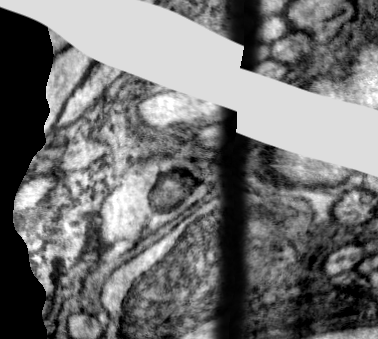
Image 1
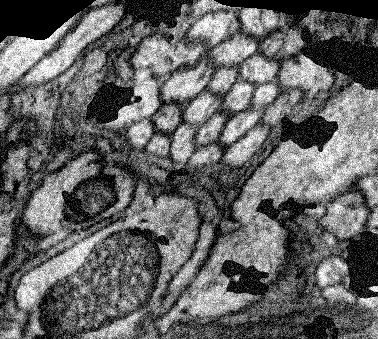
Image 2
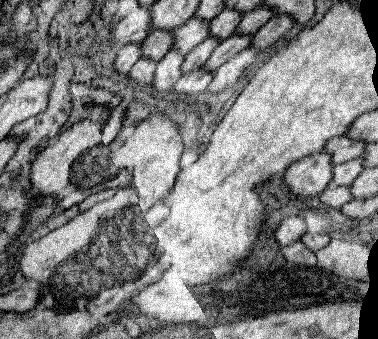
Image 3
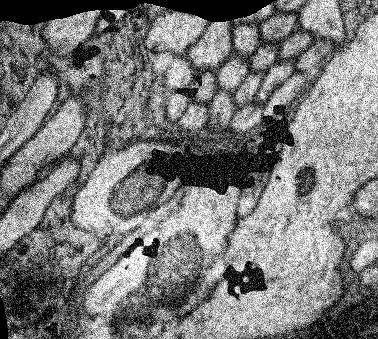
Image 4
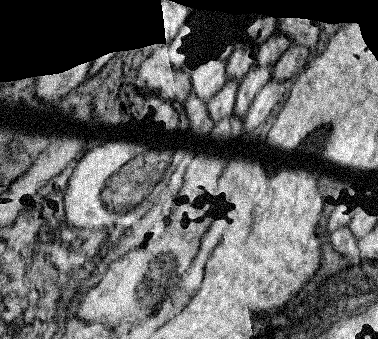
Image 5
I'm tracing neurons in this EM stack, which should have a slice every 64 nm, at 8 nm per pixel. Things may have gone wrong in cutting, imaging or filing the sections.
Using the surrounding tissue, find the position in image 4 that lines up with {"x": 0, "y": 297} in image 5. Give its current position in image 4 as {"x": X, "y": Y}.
{"x": 24, "y": 290}

